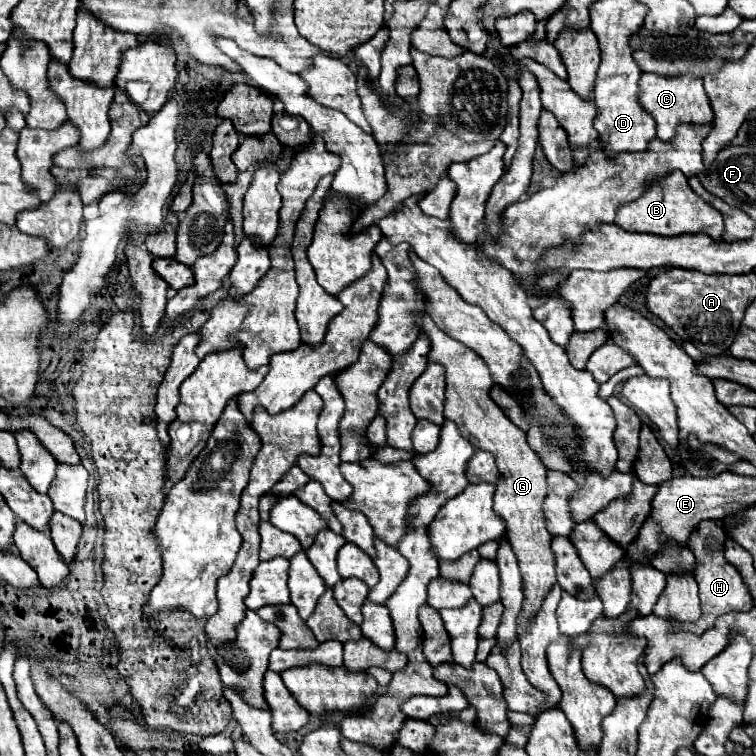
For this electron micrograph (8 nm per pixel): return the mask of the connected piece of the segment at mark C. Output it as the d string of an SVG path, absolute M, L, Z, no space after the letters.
M645 72L641 76L641 106L655 118L657 122L657 136L661 140L671 140L675 136L675 130L683 122L691 124L707 124L713 120L713 110L709 104L709 98L703 88L703 78L695 78L693 74L685 74L679 78L663 78L659 74Z

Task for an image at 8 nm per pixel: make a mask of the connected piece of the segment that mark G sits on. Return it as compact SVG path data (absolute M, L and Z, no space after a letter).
M429 316L421 318L423 326L421 332L427 334L431 338L431 352L429 352L429 360L433 362L441 362L447 368L447 392L445 392L445 418L455 422L459 426L459 432L463 436L467 436L471 440L471 444L479 450L487 450L495 456L501 479L497 482L497 490L495 490L495 512L507 522L507 540L513 546L513 552L519 560L519 568L523 574L523 582L525 582L525 600L523 600L523 608L519 612L517 618L517 630L527 628L527 618L531 618L531 614L535 614L535 610L539 610L539 606L543 604L543 598L547 596L547 590L551 590L551 586L555 586L555 556L551 552L551 534L545 528L545 516L543 516L543 498L547 496L547 468L543 468L539 456L531 450L531 446L525 440L525 432L519 430L505 414L503 410L491 400L489 390L493 386L491 374L487 370L487 364L481 362L481 358L467 350L467 346L463 346L461 342L449 338L443 330L439 330L435 326L435 322Z

